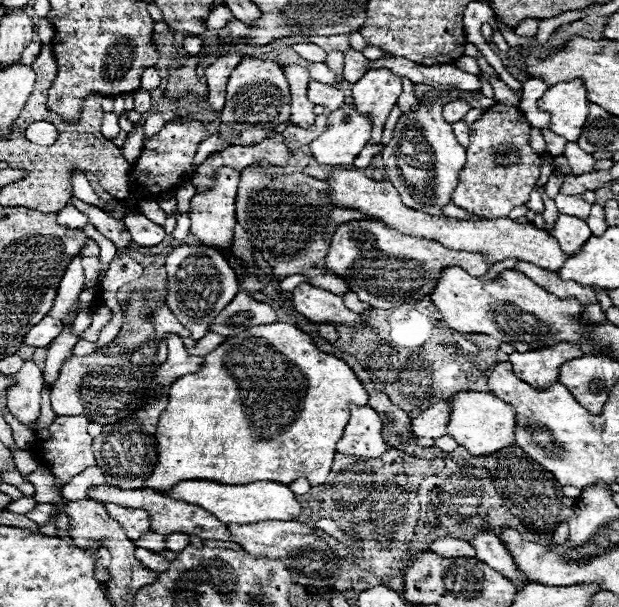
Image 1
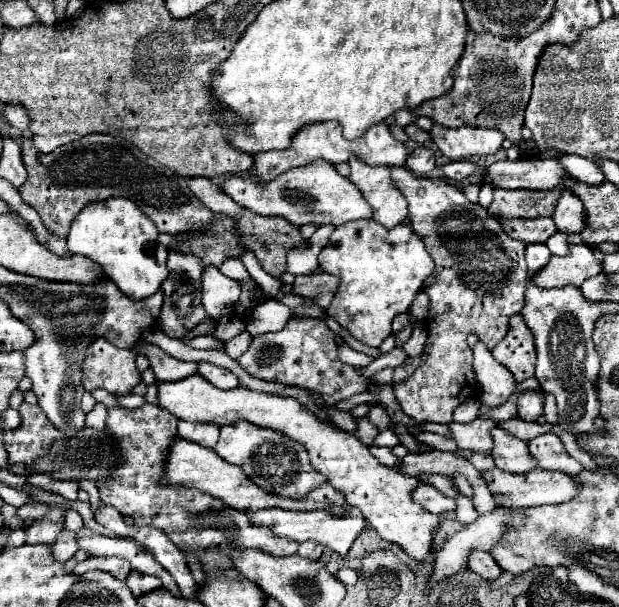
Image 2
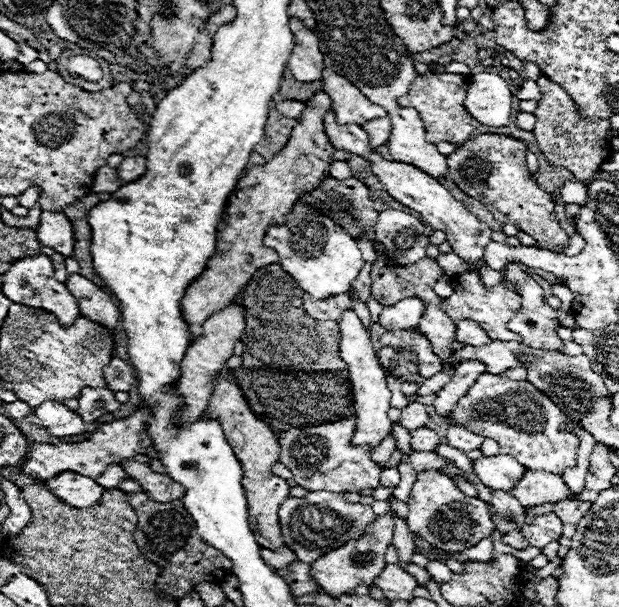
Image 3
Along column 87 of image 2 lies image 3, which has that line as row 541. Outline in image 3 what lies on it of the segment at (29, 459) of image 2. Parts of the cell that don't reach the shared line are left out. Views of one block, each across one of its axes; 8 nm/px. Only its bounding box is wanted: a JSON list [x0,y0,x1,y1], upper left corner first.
[406,468,494,552]

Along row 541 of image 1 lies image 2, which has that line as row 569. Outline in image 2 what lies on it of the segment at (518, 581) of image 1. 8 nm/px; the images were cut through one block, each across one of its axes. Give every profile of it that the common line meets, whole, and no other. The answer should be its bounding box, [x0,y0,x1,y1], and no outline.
[470,550,502,582]

